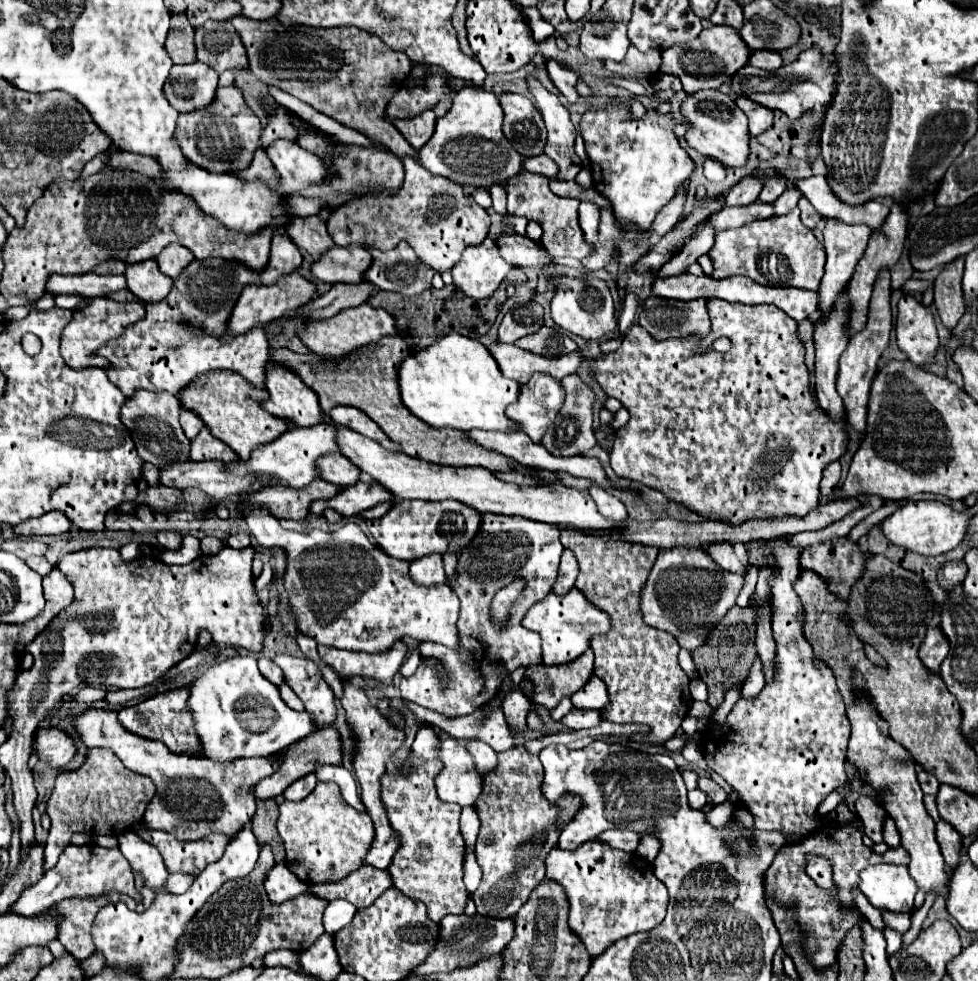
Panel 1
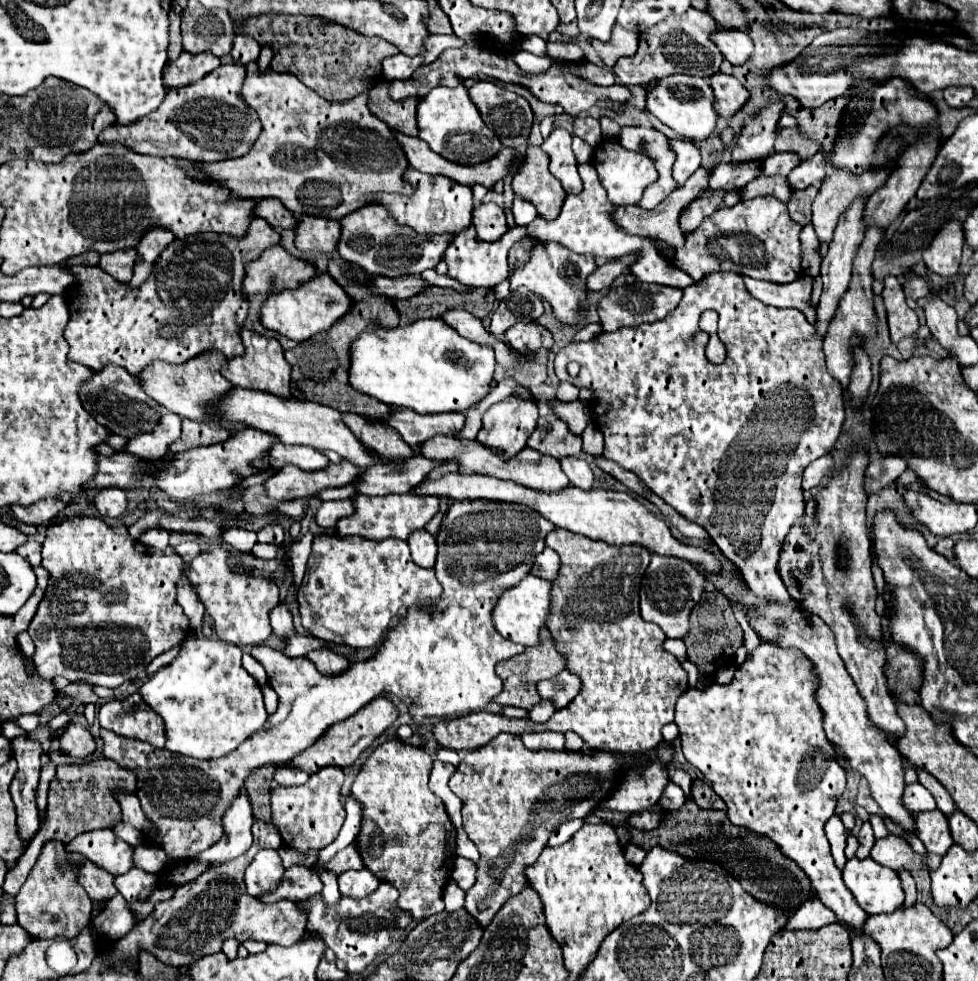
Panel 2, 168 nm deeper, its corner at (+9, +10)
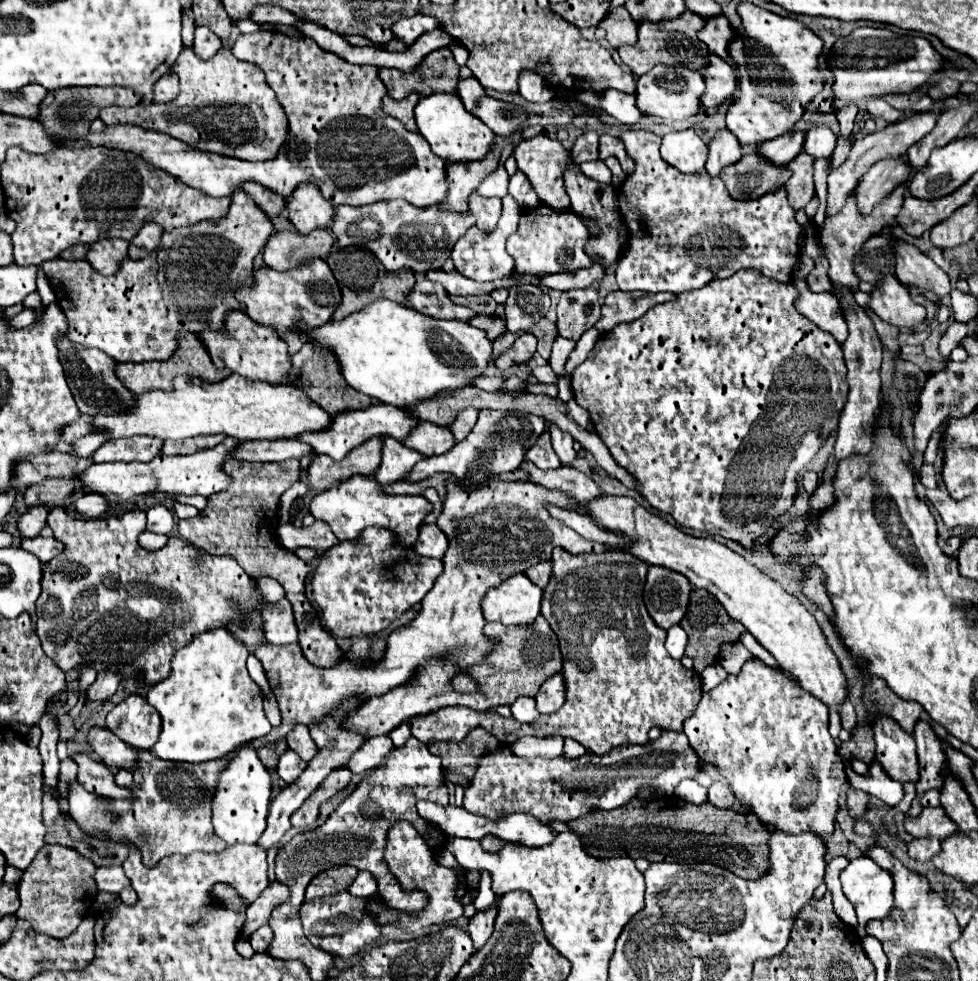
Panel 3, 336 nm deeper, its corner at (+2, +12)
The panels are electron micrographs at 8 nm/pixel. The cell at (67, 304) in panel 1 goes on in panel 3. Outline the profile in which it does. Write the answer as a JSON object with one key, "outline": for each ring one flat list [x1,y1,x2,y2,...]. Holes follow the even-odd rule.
{"outline":[[24,307,16,317,8,317,8,321,10,321,10,325,12,327,28,327,28,325,32,325,34,323,34,319,38,317,38,313,36,313,36,309,30,309,30,307]]}

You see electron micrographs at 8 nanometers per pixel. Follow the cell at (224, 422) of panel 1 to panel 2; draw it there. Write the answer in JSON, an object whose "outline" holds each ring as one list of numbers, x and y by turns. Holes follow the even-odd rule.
{"outline":[[207,351,205,355,197,355,197,359,189,359,181,365,169,365,163,361,151,363,151,367,145,367,145,371,141,371,141,375,137,377,141,383,141,389,149,395,153,395,153,399,157,403,161,403,163,407,167,407,171,413,177,413,179,417,187,417,199,423,211,423,211,425,219,425,219,421,213,421,207,413,207,405,211,405,213,401,217,401,219,397,223,397,233,385,221,375,221,367,225,365,225,355,221,355,219,351],[177,379,185,381,183,387,177,385]]}

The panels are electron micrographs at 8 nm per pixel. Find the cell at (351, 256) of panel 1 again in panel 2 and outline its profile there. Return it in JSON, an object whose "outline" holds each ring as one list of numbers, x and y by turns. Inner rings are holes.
{"outline":[[301,215,295,225,295,247,301,251,331,253,337,249,341,227,337,219]]}

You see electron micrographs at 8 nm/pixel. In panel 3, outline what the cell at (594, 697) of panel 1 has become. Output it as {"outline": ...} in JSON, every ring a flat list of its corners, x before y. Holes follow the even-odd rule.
{"outline":[[562,673,552,675,536,693,536,705,540,713,556,713,566,703,566,683]]}

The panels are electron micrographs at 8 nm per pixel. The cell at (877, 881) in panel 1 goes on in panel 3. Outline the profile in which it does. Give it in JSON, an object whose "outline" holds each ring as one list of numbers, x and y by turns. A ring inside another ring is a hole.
{"outline":[[858,857,852,859,848,863,848,867,840,873,840,881,842,881,842,891,844,895,850,899,850,903,856,909,858,915,858,931,864,931,864,925,872,919,884,919,890,915,892,907,894,907,894,879,892,875,882,869,880,865,876,865,870,857]]}

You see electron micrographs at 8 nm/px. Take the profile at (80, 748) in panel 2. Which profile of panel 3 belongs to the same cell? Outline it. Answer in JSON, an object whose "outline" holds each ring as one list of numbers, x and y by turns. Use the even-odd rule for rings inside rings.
{"outline":[[90,727,88,743,92,751,112,769,130,769,136,761,136,753,130,745,120,741,110,729,106,727]]}

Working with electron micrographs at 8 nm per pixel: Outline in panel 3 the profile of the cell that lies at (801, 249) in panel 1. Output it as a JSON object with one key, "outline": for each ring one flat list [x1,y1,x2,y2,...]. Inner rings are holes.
{"outline":[[624,131,620,139,636,163,634,173,628,175,618,193,620,213,630,229,630,245,622,253,616,269,616,281,622,291,684,293,700,289,714,279,730,277,744,267,756,269,764,277,780,283,792,281,794,267,800,261,800,237,804,229,796,221,796,211,788,205,784,191,766,193,754,201,736,201,724,189,724,183,718,177,710,177,706,169,702,173,686,175,664,163,660,157,662,137,650,131]]}

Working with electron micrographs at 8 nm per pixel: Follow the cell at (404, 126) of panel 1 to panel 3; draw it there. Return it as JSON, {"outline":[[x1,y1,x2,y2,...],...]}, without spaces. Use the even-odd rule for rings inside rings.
{"outline":[[412,93,408,95,404,101,394,101,392,97,384,97,382,99,382,111,392,115,394,119,398,119,408,131,418,131,416,127,416,121,414,121,414,107,418,103,418,93]]}

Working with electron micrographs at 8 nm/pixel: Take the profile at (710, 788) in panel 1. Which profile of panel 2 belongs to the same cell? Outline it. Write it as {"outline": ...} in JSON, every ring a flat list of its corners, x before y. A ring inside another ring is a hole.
{"outline":[[693,781,693,789,691,789,691,795,693,795,693,801,699,805,699,807,711,807,711,809,725,809,725,803,723,799,711,789,709,783,705,781]]}

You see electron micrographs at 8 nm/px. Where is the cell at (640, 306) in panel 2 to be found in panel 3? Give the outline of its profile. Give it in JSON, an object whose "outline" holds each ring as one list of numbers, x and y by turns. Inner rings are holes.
{"outline":[[614,291,606,295,606,301,602,305,602,317,596,321,596,329,600,333,612,331,616,325,634,321,642,317,650,307,666,301,674,301,674,293,624,293]]}

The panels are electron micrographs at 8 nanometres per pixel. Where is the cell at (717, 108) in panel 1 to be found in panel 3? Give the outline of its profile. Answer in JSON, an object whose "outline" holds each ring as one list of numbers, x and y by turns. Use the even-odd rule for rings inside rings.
{"outline":[[656,65,652,73,638,79,636,107,644,115,656,115,670,121,686,121,700,113,700,97,706,91,706,81,700,73,690,69,674,69,672,65]]}

